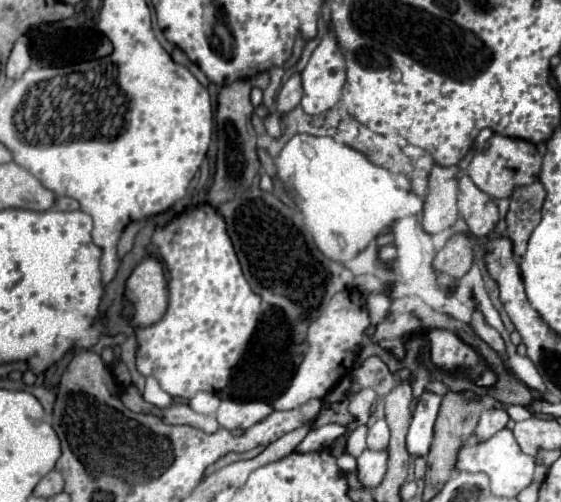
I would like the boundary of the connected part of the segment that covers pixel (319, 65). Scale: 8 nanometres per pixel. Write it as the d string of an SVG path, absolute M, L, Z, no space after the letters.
M331 31L323 35L319 47L313 51L307 67L301 73L301 81L301 107L305 113L325 113L339 101L345 85L345 63L337 39Z

